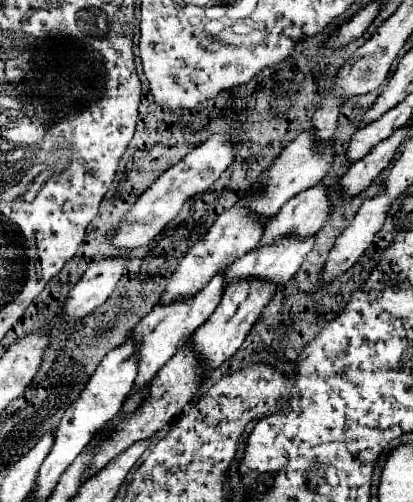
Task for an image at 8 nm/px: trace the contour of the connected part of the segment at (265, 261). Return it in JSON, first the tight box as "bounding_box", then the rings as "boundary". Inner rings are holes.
{"bounding_box":[226,235,314,285],"boundary":[[[286,235],[276,237],[274,243],[266,247],[254,247],[230,267],[230,277],[226,277],[226,285],[238,277],[262,277],[274,283],[284,285],[290,277],[300,269],[304,257],[312,251],[314,235]]]}

